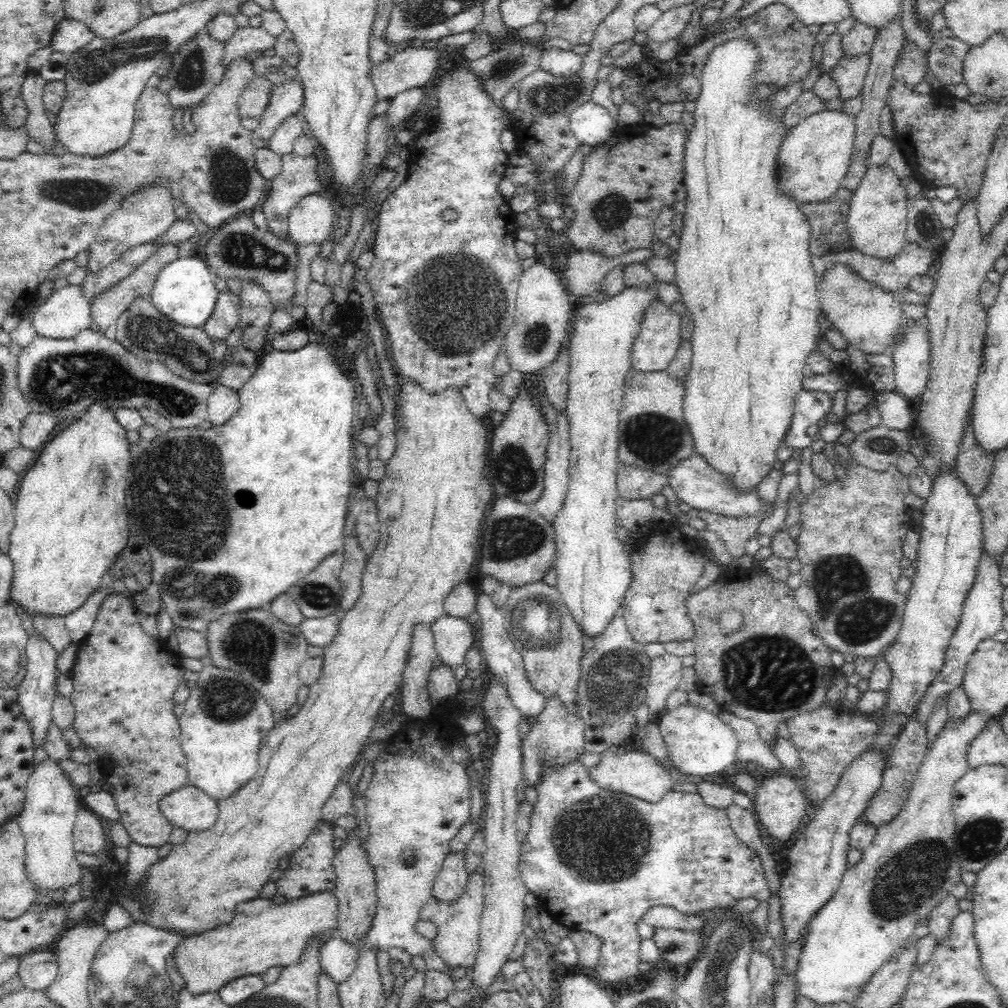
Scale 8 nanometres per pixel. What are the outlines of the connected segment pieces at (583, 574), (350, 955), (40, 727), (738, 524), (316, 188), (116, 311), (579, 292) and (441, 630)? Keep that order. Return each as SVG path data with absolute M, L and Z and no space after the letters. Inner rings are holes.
M658 280L656 283L650 283L649 285L634 285L625 286L618 294L607 296L602 301L591 301L584 305L576 306L573 321L571 322L571 335L569 336L568 355L569 355L569 392L568 400L565 408L565 415L569 424L568 434L570 441L570 462L569 462L569 473L570 473L570 484L568 488L568 494L558 512L558 516L554 518L554 530L556 533L556 547L557 556L555 561L555 572L557 575L556 588L561 593L564 599L566 607L569 612L573 615L573 618L580 624L582 633L584 636L595 636L600 634L600 631L604 630L608 626L608 622L614 618L614 614L621 611L621 606L624 604L623 597L625 596L632 580L632 566L629 560L629 555L624 549L624 545L616 536L617 522L615 519L616 502L619 497L617 482L616 482L616 470L618 470L619 458L618 458L618 425L619 425L619 408L623 398L623 386L625 384L626 376L632 369L631 356L633 352L633 345L636 340L636 336L640 334L640 328L642 328L642 322L644 322L644 314L646 310L650 308L650 304L658 299Z
M339 935L327 939L320 948L320 964L322 971L330 975L336 982L344 982L354 970L360 958L356 943L350 942Z
M35 632L34 635L28 637L26 654L23 659L26 660L26 674L22 683L17 687L18 699L16 702L20 705L23 717L30 725L33 747L38 750L38 748L44 748L48 728L50 728L50 724L53 724L52 706L58 698L55 690L58 675L57 656L52 646Z
M698 509L697 517L706 522L705 528L715 532L724 541L732 557L739 558L745 554L746 541L753 536L758 524L770 514L756 514L752 518L724 516Z
M292 152L284 154L281 159L283 164L282 172L269 182L266 198L260 204L259 209L266 219L266 230L272 234L279 235L280 238L287 238L289 234L287 217L290 215L290 212L307 194L318 193L322 190L322 187L316 175L316 154L303 157Z
M168 243L160 246L146 262L142 262L134 272L131 272L126 278L115 282L101 293L95 294L91 298L91 324L98 332L105 333L110 326L117 323L117 318L122 314L122 311L131 303L131 300L136 295L142 295L142 298L148 299L151 296L151 290L154 281L157 279L158 273L167 262L172 262L178 258L177 244Z
M575 249L568 256L565 270L568 291L573 299L580 296L588 296L593 291L600 290L602 280L610 270L627 265L629 262L640 263L648 255L652 255L653 250L634 249L616 256L610 257L602 251L592 251L592 249Z
M444 614L438 618L437 622L431 627L437 658L442 661L442 665L454 670L463 664L466 652L472 646L477 645L477 627L472 627L466 621L466 618L454 618Z

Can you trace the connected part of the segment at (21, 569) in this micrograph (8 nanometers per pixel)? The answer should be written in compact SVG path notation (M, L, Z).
M94 404L94 406L90 406L88 408L88 412L84 414L84 416L80 416L74 424L71 424L67 428L64 429L63 432L60 432L53 440L46 443L46 446L42 450L39 451L38 458L35 462L26 470L26 472L21 475L20 484L18 485L18 499L16 500L16 504L14 504L14 526L9 534L9 558L13 561L13 578L12 584L10 584L10 598L11 602L15 607L22 607L26 614L30 615L32 619L35 617L67 617L68 615L76 612L80 609L88 600L88 598L93 595L101 586L102 578L107 572L111 570L111 566L116 562L116 559L123 552L126 547L126 542L128 542L128 510L126 510L126 502L124 502L124 498L126 498L126 476L128 474L128 470L130 468L130 448L128 447L128 441L126 440L126 430L116 422L116 419L113 417L113 409L112 408L104 408L99 404Z

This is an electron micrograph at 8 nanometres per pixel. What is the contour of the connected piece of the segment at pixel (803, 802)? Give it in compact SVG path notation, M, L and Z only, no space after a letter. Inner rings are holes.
M783 773L765 778L757 785L756 794L752 800L753 808L756 808L760 824L772 840L776 840L780 844L786 844L786 842L795 839L795 835L799 832L800 824L802 824L804 810L806 810L808 802L803 795L802 789L794 779L788 778Z

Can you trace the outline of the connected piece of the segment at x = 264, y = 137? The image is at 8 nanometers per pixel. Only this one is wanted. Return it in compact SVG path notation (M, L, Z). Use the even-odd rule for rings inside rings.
M299 81L273 86L272 89L269 106L259 118L258 127L251 132L257 149L267 148L278 126L290 114L298 114L304 102L304 90Z

